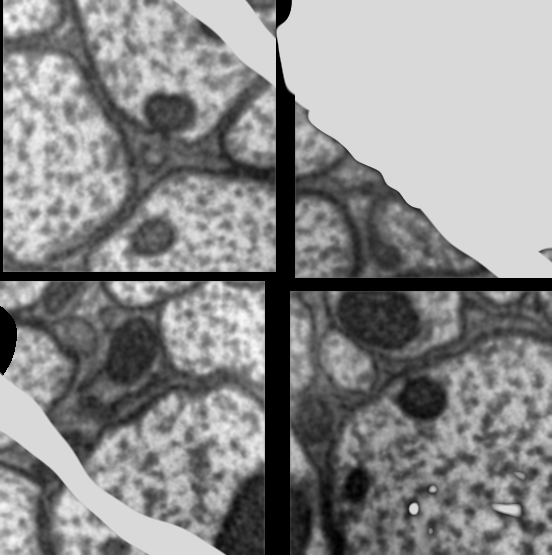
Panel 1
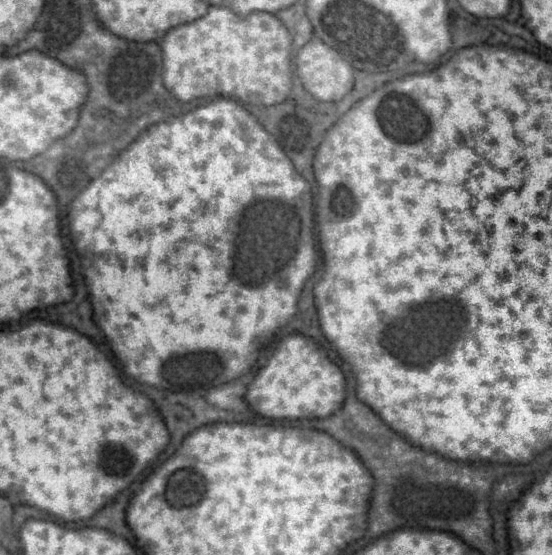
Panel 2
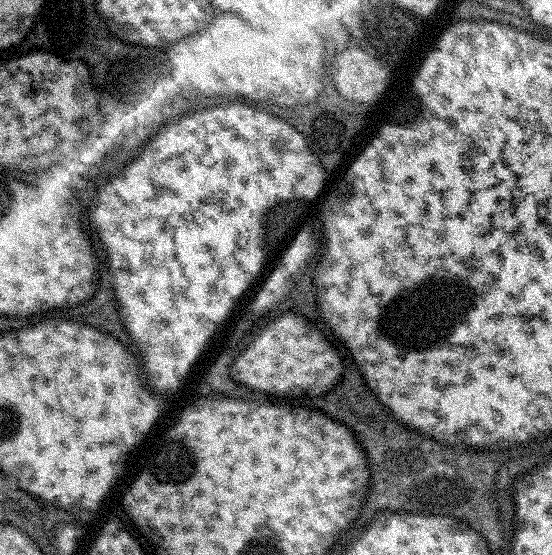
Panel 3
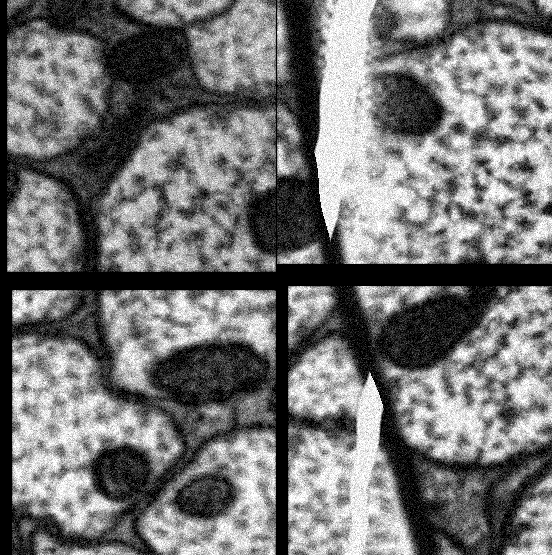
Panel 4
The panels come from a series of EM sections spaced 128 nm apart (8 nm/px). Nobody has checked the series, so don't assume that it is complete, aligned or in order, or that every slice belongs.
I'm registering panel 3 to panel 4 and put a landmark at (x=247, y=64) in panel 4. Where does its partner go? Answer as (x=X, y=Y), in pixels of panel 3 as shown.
(x=247, y=67)

